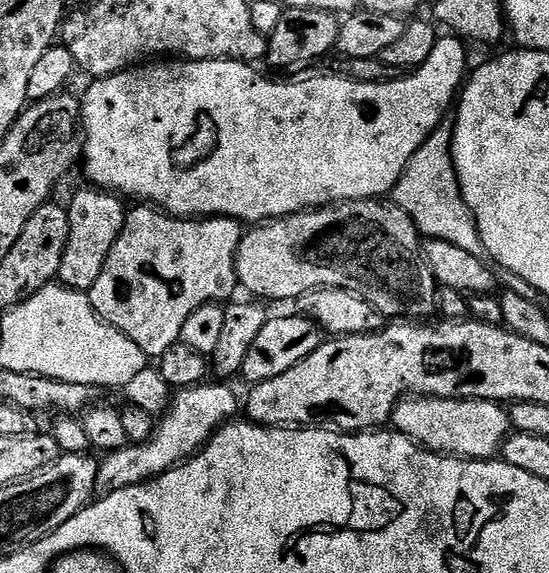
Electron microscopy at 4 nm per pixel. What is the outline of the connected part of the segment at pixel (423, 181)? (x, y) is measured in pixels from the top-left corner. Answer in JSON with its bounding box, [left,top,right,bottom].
[390,126,484,257]

